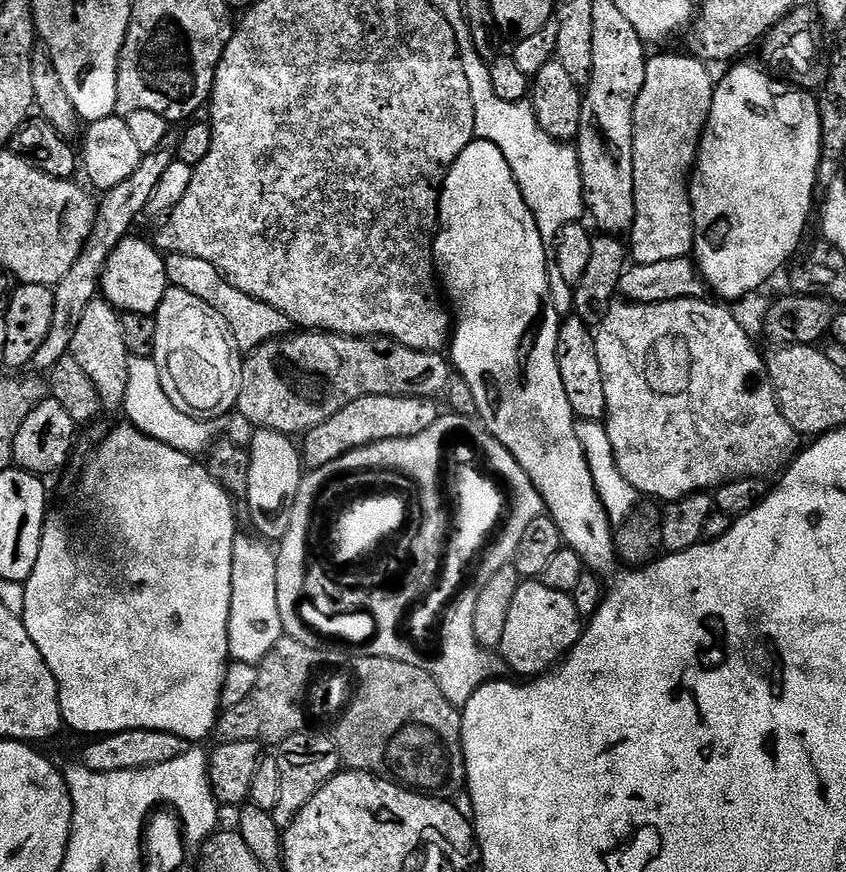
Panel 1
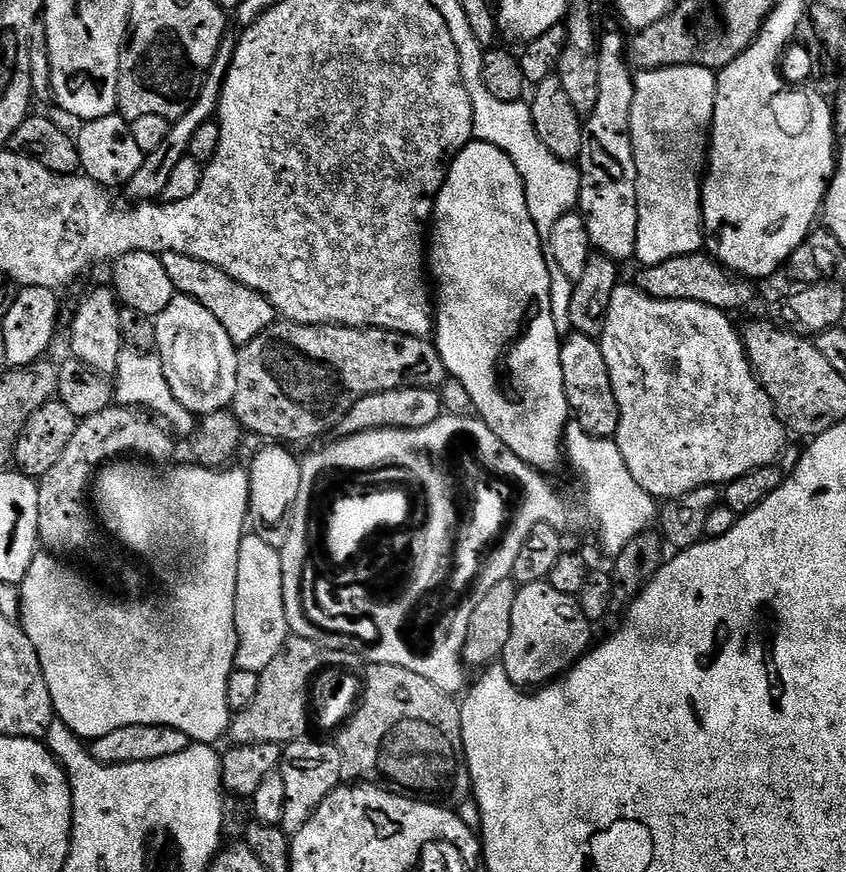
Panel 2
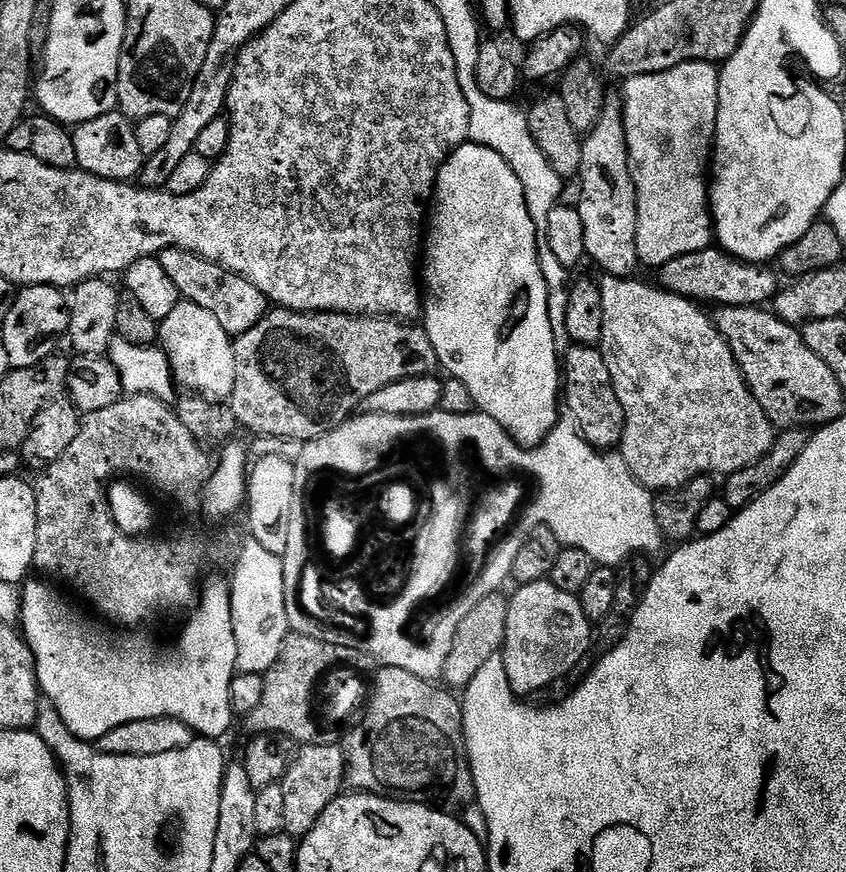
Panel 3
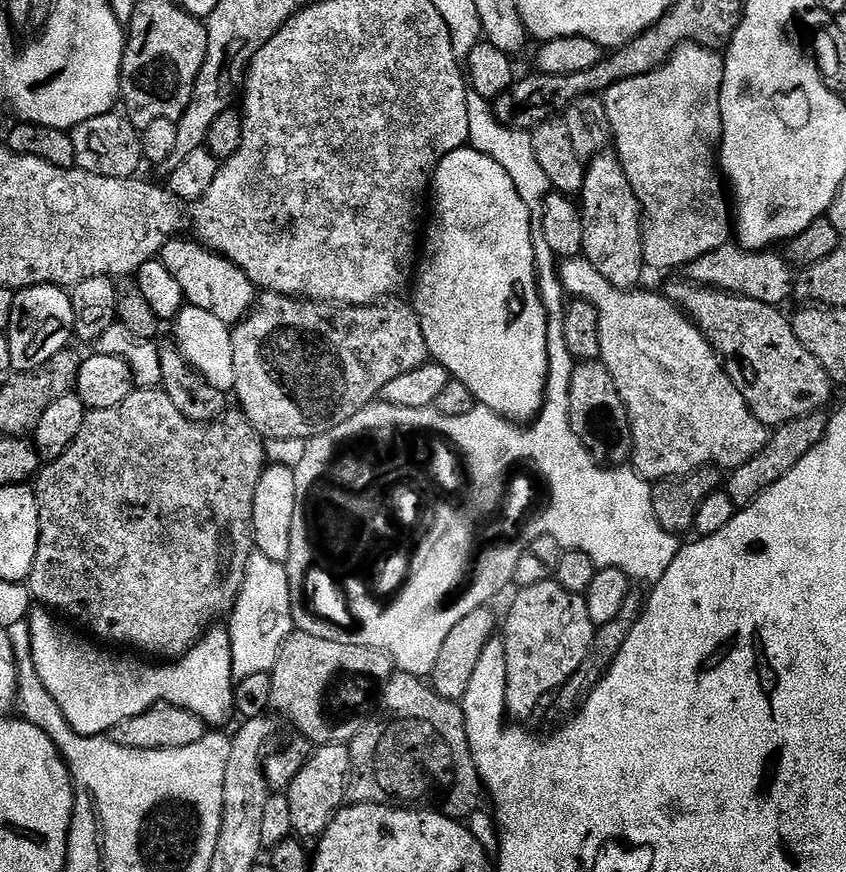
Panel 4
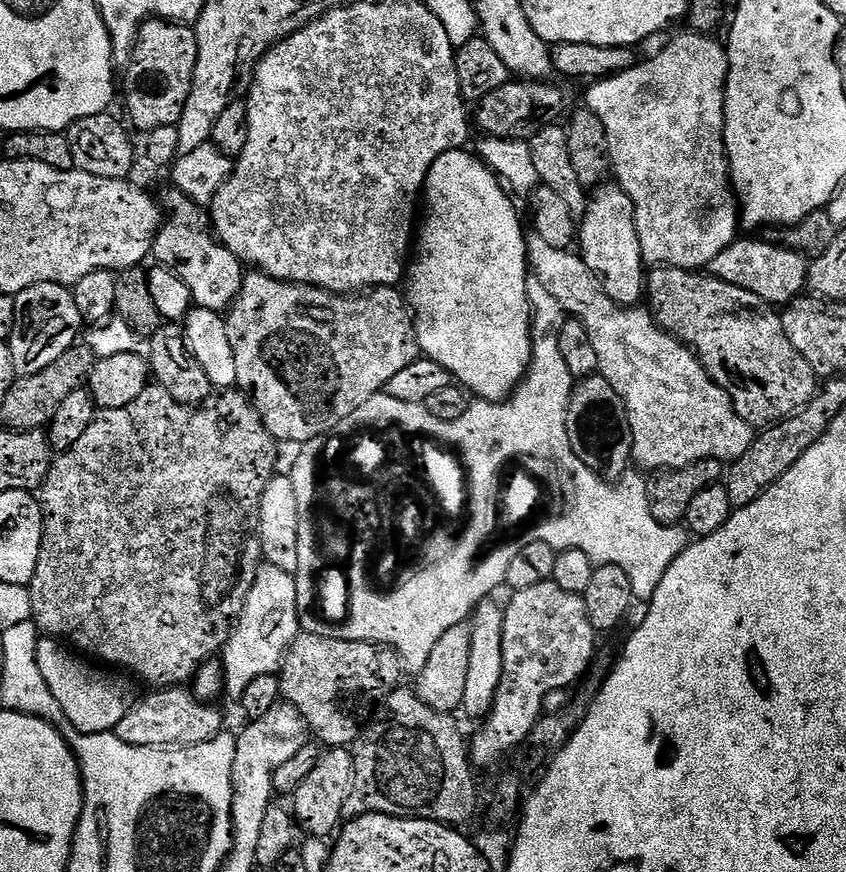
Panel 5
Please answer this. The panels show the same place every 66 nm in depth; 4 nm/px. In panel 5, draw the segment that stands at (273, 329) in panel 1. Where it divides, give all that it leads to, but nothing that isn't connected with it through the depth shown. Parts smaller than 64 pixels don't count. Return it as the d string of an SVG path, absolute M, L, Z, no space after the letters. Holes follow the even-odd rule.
M175 186L169 187L169 192L165 194L164 200L162 196L162 208L165 213L172 212L172 217L165 219L163 223L160 225L160 232L156 235L156 241L152 244L152 256L154 257L155 263L157 265L169 268L171 272L174 274L178 274L182 278L182 282L186 282L186 286L190 286L190 294L192 295L192 302L195 307L205 308L206 310L210 310L211 312L219 312L221 314L227 313L228 309L232 307L232 303L236 301L238 298L238 294L242 290L242 286L244 285L244 278L246 275L245 265L240 263L240 259L238 259L234 254L230 252L228 247L225 244L220 243L219 240L216 239L215 235L213 235L213 227L212 222L209 216L209 213L205 211L201 205L194 203L190 198L186 198L186 194L182 194L180 191L176 189Z

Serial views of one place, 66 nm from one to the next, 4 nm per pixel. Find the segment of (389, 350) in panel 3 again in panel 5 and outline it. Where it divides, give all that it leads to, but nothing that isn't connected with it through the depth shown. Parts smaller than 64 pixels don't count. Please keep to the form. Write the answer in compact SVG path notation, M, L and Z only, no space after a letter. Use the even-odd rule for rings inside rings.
M259 270L249 271L245 275L242 290L226 313L230 346L234 350L235 387L245 394L250 394L257 410L260 412L260 417L263 418L264 425L272 432L277 441L293 440L296 446L301 446L307 440L318 438L322 434L334 430L334 426L338 426L338 422L350 418L350 414L353 414L358 406L362 406L374 395L383 393L387 389L390 378L395 378L405 366L410 366L410 362L421 359L422 353L416 337L414 313L408 306L405 293L396 291L400 290L389 286L387 288L371 289L367 294L337 294L327 292L325 288L315 288L309 284L287 284L285 280L275 280Z

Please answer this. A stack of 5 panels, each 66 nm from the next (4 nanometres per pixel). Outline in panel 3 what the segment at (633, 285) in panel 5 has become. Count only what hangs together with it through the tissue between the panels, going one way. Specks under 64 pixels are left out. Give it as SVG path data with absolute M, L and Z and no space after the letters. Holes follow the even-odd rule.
M609 95L604 102L602 118L598 126L590 130L582 140L582 166L578 177L580 202L578 209L585 230L587 259L593 260L601 273L628 278L638 268L638 210L636 209L636 187L628 161L624 110L619 95Z

